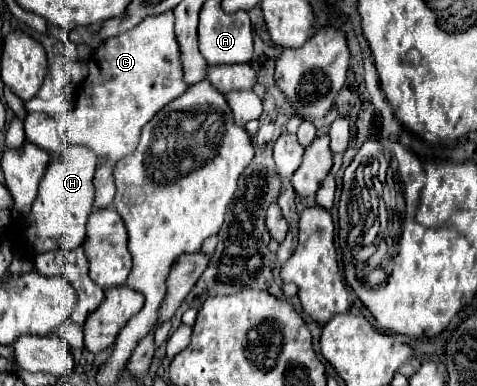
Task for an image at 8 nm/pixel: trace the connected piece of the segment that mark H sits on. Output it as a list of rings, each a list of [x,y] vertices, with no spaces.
[[[68,147],[66,157],[54,157],[40,179],[32,211],[26,217],[24,243],[32,247],[34,253],[44,253],[52,249],[76,249],[84,243],[86,221],[94,207],[94,173],[96,155],[90,149]]]

